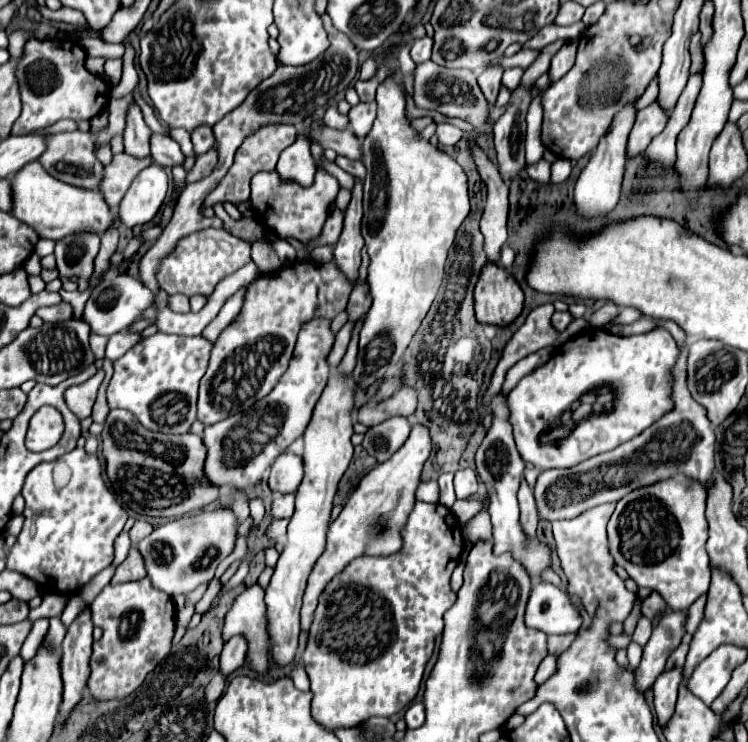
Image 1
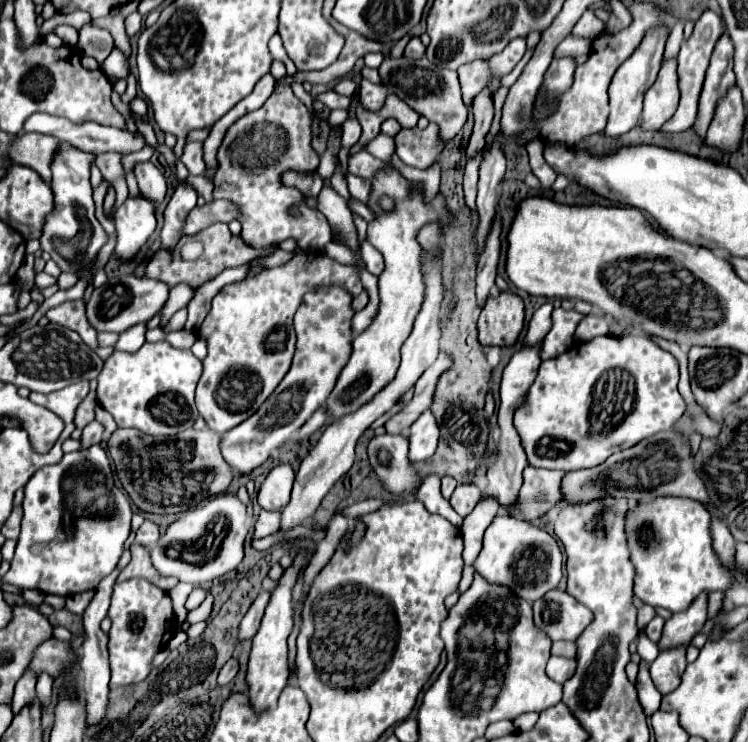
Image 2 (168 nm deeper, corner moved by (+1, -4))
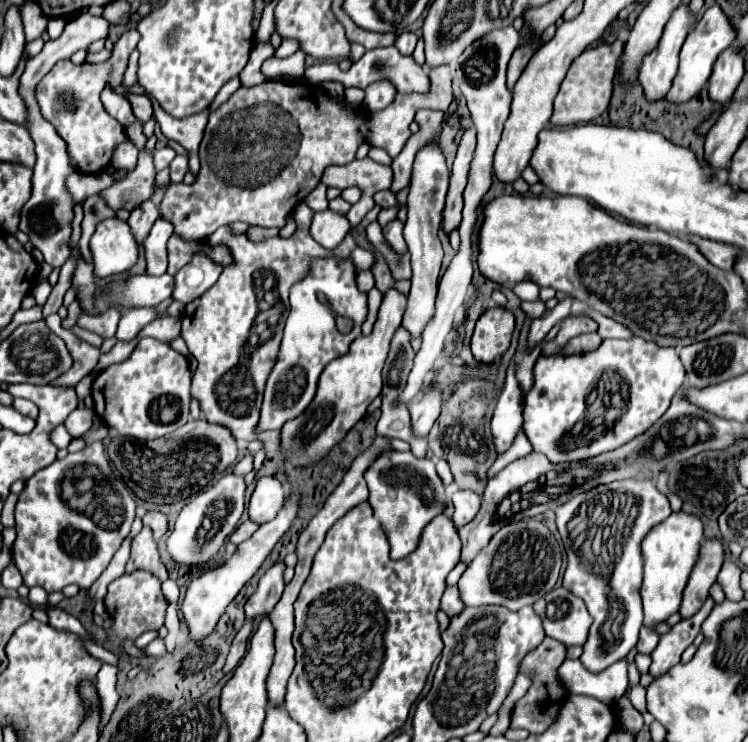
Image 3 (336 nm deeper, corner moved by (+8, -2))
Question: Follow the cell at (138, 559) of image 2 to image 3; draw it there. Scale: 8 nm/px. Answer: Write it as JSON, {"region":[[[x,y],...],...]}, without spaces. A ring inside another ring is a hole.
{"region":[[[142,528],[142,532],[132,540],[132,554],[130,554],[126,572],[132,572],[132,570],[152,572],[160,582],[168,580],[168,572],[164,564],[160,562],[160,554],[152,538],[152,530],[148,528]]]}

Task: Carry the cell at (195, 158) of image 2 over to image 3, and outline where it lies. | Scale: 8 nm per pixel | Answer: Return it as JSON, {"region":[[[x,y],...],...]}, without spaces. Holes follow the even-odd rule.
{"region":[[[178,154],[172,160],[172,164],[170,164],[170,180],[172,182],[182,182],[182,178],[184,178],[186,172],[188,172],[188,158],[182,156],[182,154]]]}

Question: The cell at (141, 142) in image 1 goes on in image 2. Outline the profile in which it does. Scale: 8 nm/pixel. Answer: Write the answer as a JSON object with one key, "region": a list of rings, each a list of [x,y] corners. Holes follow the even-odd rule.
{"region":[[[145,162],[145,164],[135,166],[135,176],[139,182],[141,196],[147,196],[149,200],[153,200],[151,204],[159,206],[165,198],[165,192],[167,192],[167,184],[165,184],[163,174],[151,162]]]}

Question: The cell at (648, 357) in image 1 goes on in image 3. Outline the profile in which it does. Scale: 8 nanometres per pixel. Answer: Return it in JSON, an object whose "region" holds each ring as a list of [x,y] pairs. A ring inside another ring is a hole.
{"region":[[[636,336],[628,340],[604,340],[596,350],[584,354],[540,354],[532,372],[534,384],[524,402],[524,434],[532,442],[532,450],[548,456],[550,462],[580,462],[628,444],[662,418],[672,394],[686,380],[686,370],[676,348],[656,346]],[[606,370],[618,370],[618,374],[622,374],[628,384],[628,398],[624,412],[602,436],[588,436],[588,428],[582,426],[586,418],[586,398]]]}

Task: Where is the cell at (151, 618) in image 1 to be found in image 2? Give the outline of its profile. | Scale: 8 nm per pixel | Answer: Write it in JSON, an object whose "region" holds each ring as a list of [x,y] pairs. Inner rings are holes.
{"region":[[[131,578],[127,582],[119,582],[115,584],[107,616],[113,620],[109,630],[111,688],[145,680],[151,672],[153,656],[165,648],[175,632],[175,612],[169,594],[147,580]]]}

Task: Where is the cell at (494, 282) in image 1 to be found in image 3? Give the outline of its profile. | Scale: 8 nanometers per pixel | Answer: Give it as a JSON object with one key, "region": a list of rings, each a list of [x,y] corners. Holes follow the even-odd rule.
{"region":[[[488,308],[476,322],[472,336],[472,354],[480,362],[492,362],[496,356],[504,354],[510,346],[512,332],[516,328],[514,314],[506,308]]]}

